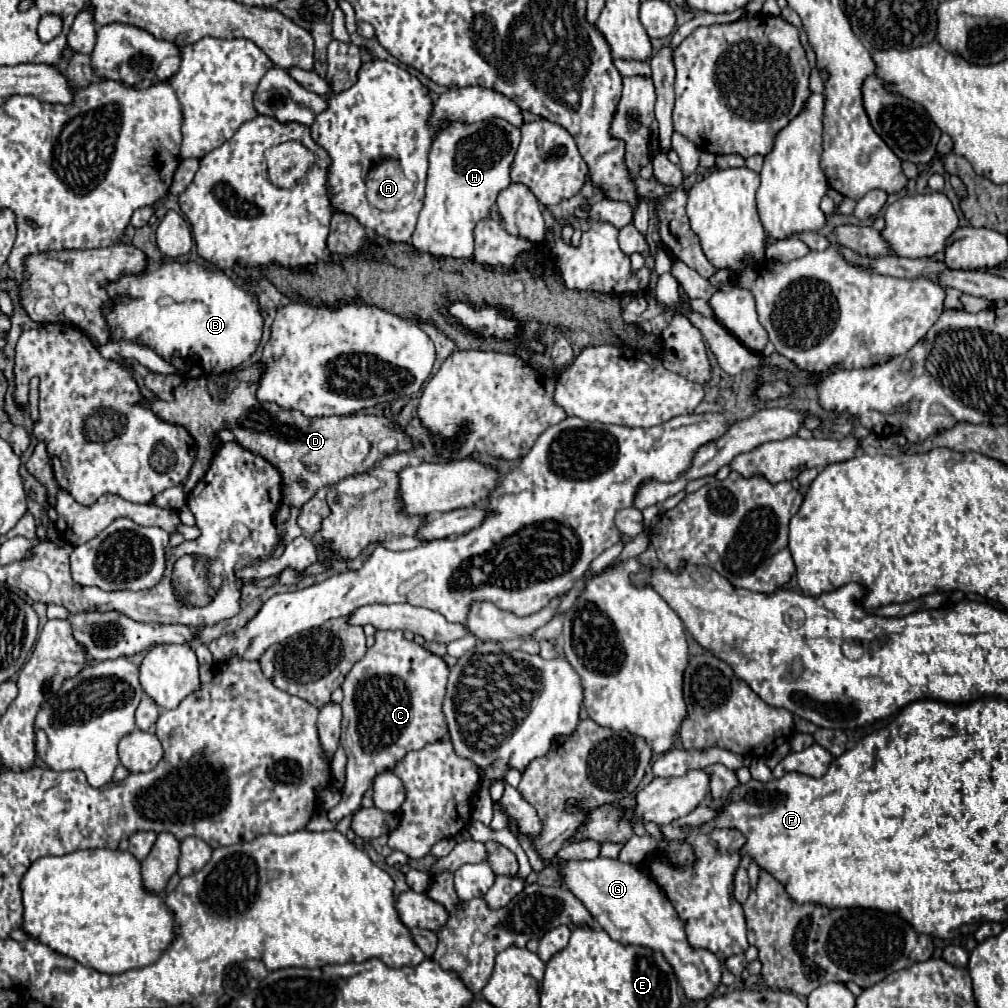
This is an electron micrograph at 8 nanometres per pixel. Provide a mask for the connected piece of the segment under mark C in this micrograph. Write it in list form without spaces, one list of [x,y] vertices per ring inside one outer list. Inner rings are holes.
[[[400,630],[376,632],[376,644],[352,666],[342,684],[342,736],[346,724],[346,744],[342,742],[342,748],[348,762],[342,800],[328,810],[330,822],[336,824],[344,816],[356,812],[360,808],[362,794],[372,786],[372,780],[392,768],[406,752],[420,750],[428,742],[436,742],[446,734],[448,726],[442,702],[448,672],[450,670],[440,656],[406,640]]]

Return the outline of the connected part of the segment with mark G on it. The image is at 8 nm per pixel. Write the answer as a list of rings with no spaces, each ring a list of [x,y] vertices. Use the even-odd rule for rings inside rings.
[[[552,858],[550,862],[558,868],[566,886],[584,902],[594,920],[612,936],[612,940],[632,946],[640,944],[654,952],[662,952],[688,1000],[704,1000],[714,994],[722,976],[722,962],[712,952],[698,950],[688,944],[684,922],[676,916],[668,896],[652,878],[636,870],[632,864],[610,858],[570,862]]]

